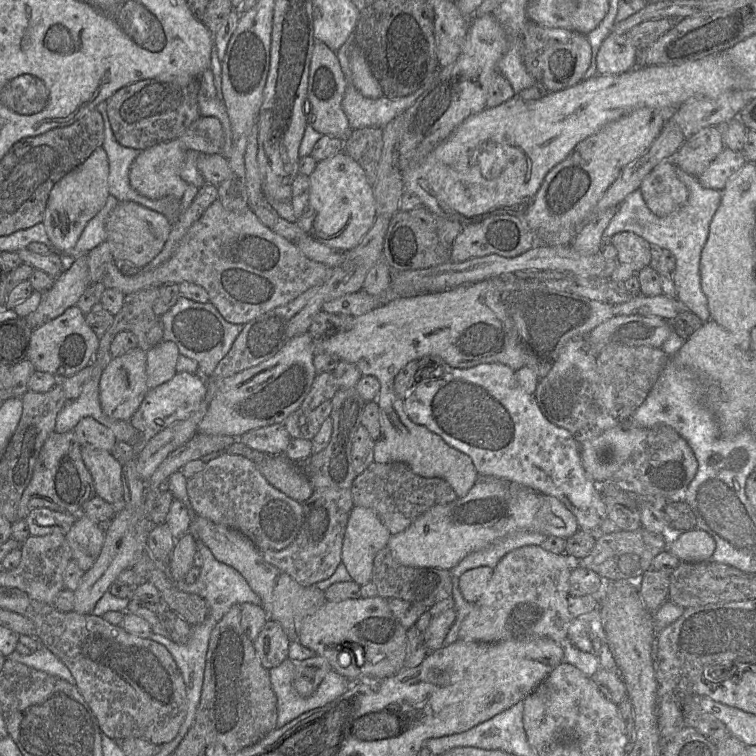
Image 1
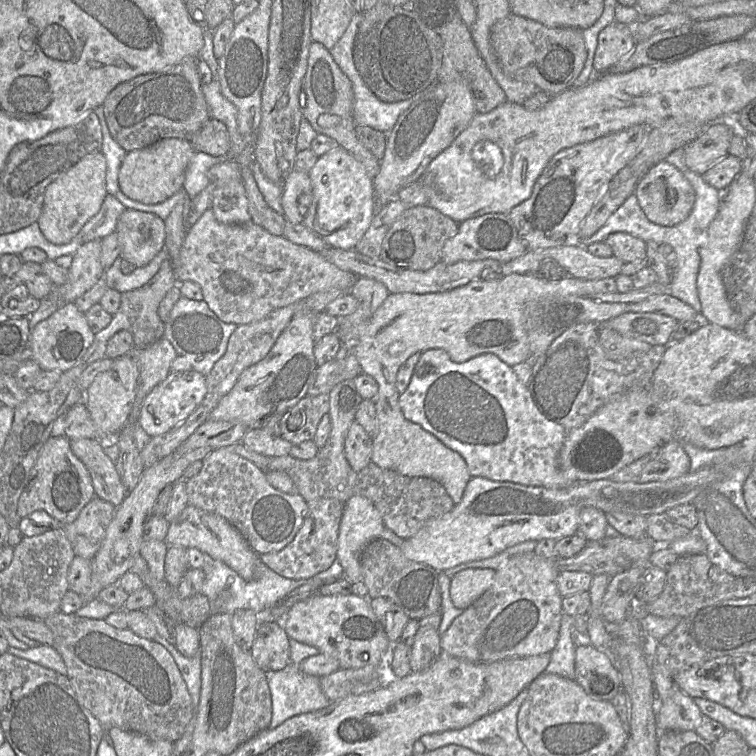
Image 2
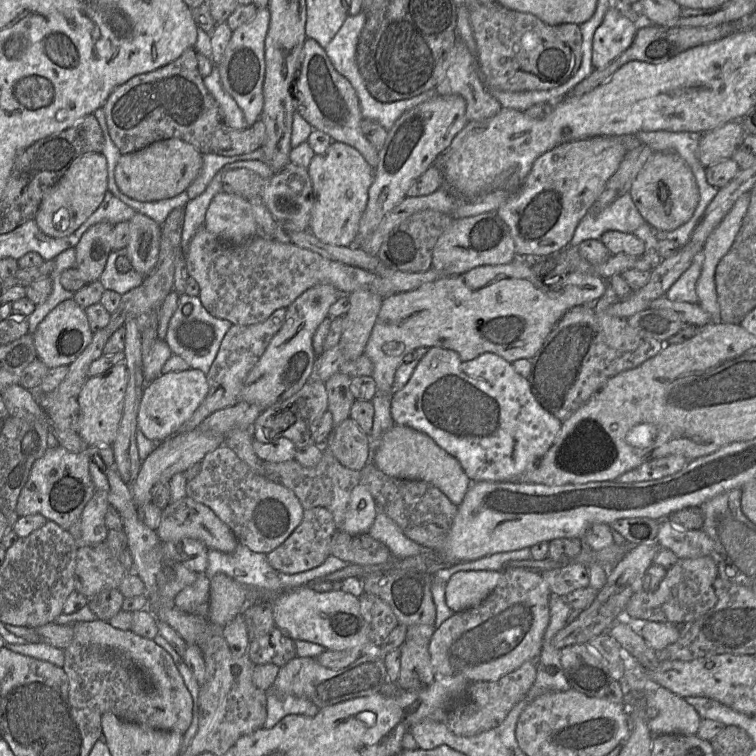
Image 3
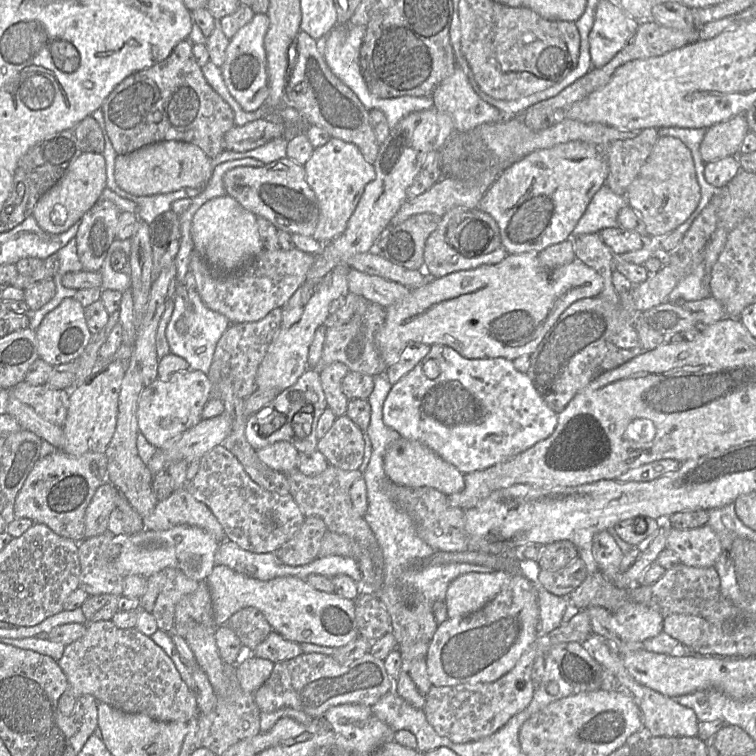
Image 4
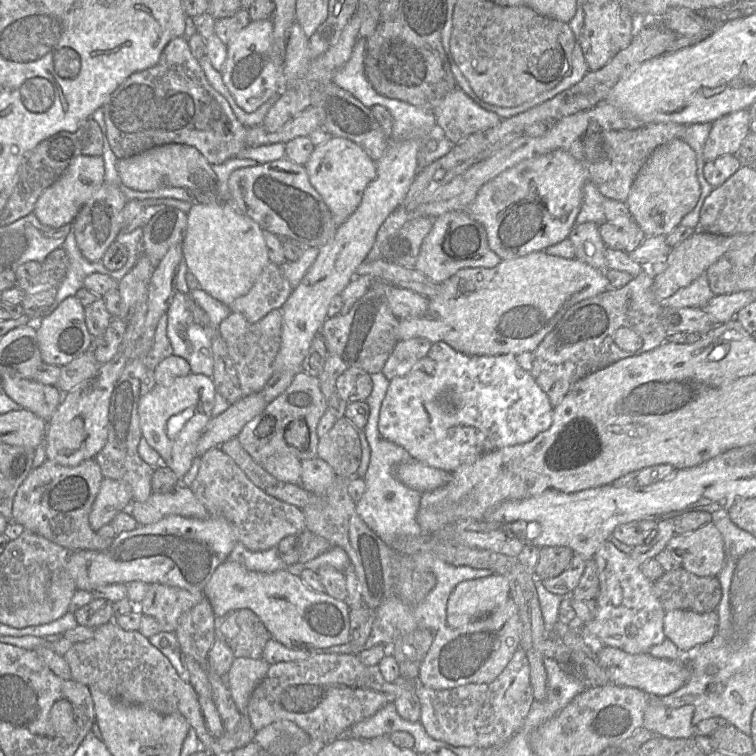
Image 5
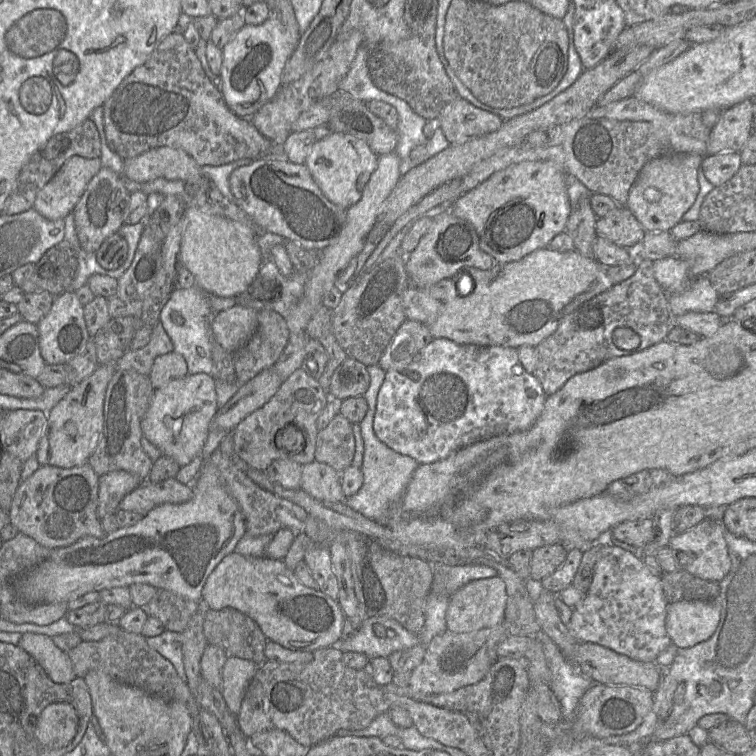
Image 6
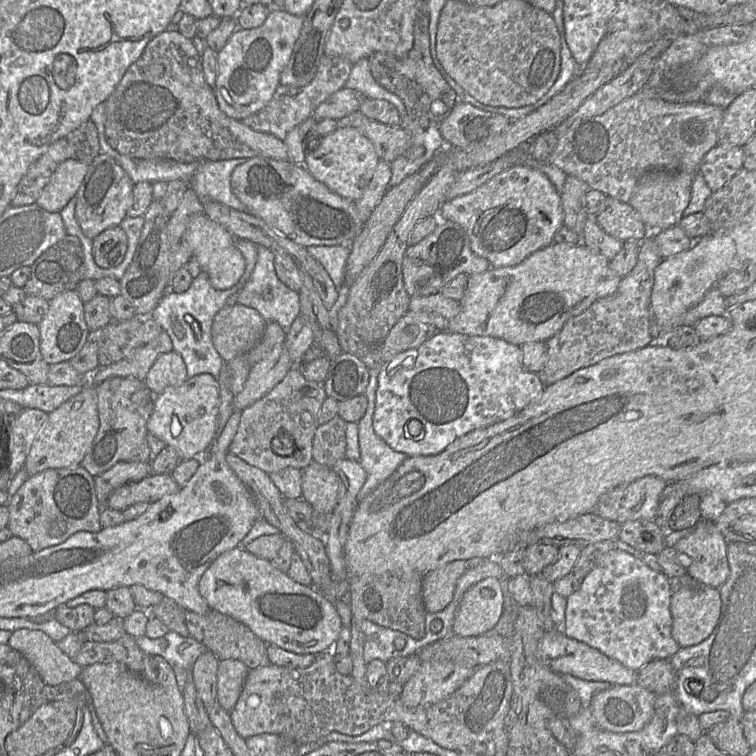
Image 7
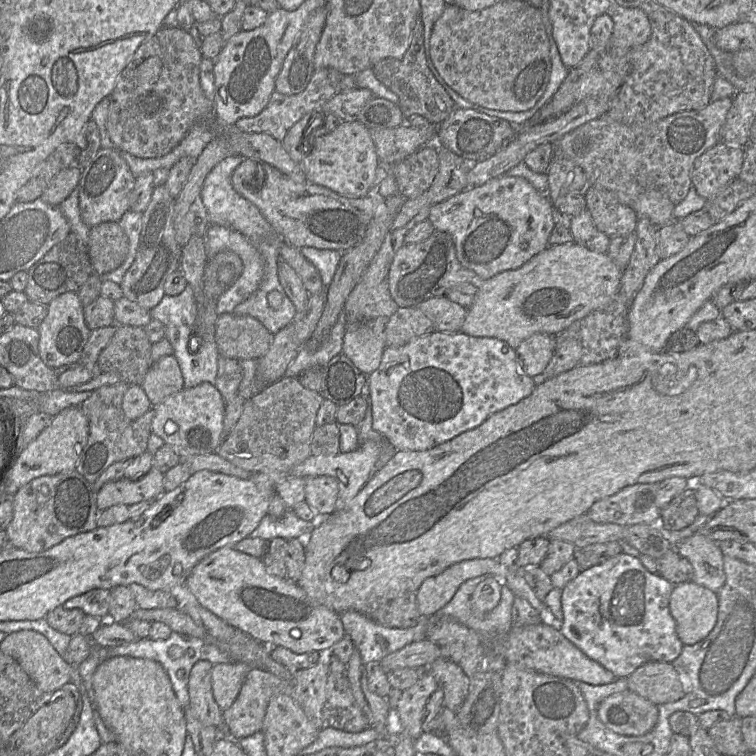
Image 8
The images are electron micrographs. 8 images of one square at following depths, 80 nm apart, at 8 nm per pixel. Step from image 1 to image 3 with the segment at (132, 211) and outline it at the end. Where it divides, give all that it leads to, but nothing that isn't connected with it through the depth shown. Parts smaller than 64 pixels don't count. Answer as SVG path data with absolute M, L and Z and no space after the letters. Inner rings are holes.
M137 212L128 222L129 242L126 246L126 257L133 270L147 277L158 261L162 225Z

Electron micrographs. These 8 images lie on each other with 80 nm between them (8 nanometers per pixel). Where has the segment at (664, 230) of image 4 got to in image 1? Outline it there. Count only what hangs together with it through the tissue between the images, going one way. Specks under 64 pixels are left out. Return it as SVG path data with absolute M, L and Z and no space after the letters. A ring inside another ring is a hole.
M672 160L655 166L644 177L639 190L647 207L657 216L666 217L679 210L688 199L688 189L678 178Z

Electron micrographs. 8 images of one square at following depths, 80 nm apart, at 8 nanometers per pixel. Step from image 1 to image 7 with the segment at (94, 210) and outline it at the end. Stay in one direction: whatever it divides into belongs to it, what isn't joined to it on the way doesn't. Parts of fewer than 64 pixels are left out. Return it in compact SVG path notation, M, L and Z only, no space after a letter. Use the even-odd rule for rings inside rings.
M68 159L62 162L43 188L36 203L44 210L59 212L77 195L89 164Z

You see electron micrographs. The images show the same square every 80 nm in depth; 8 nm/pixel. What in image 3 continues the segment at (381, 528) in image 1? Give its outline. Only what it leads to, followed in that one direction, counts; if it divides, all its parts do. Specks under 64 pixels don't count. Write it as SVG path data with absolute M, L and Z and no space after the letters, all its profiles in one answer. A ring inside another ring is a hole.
M357 484L350 497L344 524L341 529L351 535L368 533L378 511L375 499L366 486Z

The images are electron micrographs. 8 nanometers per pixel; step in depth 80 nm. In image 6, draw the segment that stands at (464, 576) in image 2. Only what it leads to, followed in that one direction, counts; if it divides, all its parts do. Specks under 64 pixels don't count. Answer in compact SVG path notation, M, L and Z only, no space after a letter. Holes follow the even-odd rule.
M495 576L471 581L450 597L446 611L447 629L454 633L467 633L502 623L506 602L506 586L500 577Z

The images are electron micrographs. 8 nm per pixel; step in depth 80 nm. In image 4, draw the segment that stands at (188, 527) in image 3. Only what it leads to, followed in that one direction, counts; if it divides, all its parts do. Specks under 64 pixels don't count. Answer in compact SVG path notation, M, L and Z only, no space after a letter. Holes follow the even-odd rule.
M186 488L174 490L166 499L158 501L154 510L142 520L144 528L148 530L168 530L179 525L189 525L206 530L219 542L226 540L223 528L211 510L204 503L196 500Z

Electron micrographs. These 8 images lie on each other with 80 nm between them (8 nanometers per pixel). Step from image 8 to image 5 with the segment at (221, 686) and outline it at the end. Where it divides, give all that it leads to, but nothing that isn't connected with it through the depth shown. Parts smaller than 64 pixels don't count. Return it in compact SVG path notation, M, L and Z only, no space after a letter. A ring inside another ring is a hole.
M234 658L225 678L240 713L247 712L249 697L266 676L269 666L270 664L262 658Z

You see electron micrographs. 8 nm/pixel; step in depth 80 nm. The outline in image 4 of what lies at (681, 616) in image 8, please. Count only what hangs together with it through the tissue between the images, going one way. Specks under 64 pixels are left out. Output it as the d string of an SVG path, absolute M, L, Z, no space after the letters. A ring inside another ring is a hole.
M671 614L664 618L663 631L689 649L702 635L704 617L688 614Z

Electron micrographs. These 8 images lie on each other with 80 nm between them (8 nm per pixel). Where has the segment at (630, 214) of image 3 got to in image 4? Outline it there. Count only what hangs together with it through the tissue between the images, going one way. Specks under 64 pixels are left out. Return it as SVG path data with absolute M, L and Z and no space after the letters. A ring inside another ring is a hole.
M604 185L591 199L571 237L600 233L605 228L620 227L617 220L618 214L626 205L628 205L626 196L617 195Z

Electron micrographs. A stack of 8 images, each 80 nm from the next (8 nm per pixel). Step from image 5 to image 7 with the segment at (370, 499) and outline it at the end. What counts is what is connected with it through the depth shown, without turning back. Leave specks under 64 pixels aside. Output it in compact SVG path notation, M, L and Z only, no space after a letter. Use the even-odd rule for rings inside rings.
M379 368L368 369L369 381L364 392L367 398L367 408L365 414L358 424L360 464L367 474L367 479L357 495L357 501L362 500L384 482L406 459L406 455L390 448L373 429L373 414L375 410L375 396L378 385Z

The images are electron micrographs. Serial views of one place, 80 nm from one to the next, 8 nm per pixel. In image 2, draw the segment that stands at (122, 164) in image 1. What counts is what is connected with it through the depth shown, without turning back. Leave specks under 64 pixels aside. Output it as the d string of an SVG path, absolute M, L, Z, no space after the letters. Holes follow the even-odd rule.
M103 106L96 108L96 110L94 110L94 113L96 113L99 119L102 130L102 137L103 137L102 153L105 156L107 162L107 170L106 170L107 194L110 194L115 197L117 195L117 192L120 192L121 195L124 196L124 198L126 198L127 200L136 204L141 204L140 202L131 200L122 193L118 183L118 175L121 164L127 152L112 138L107 126Z

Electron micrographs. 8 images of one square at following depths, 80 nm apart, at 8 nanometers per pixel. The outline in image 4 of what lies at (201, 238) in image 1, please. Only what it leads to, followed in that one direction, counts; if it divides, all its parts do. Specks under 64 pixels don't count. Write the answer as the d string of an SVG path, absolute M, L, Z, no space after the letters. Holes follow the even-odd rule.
M296 248L285 251L282 249L264 250L241 268L228 273L220 273L214 270L205 259L193 250L189 271L193 274L197 292L204 305L210 310L227 317L231 324L257 322L263 319L270 311L282 308L297 289L305 282L306 276L314 264L316 255L305 253ZM350 269L348 291L386 309L396 301L406 297L411 289L379 276Z

